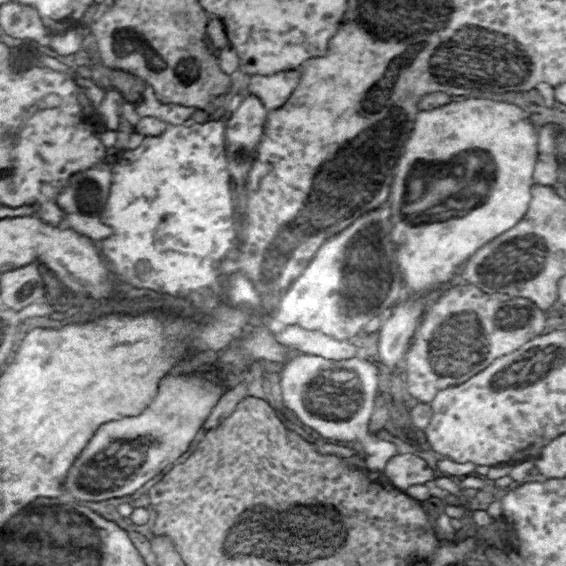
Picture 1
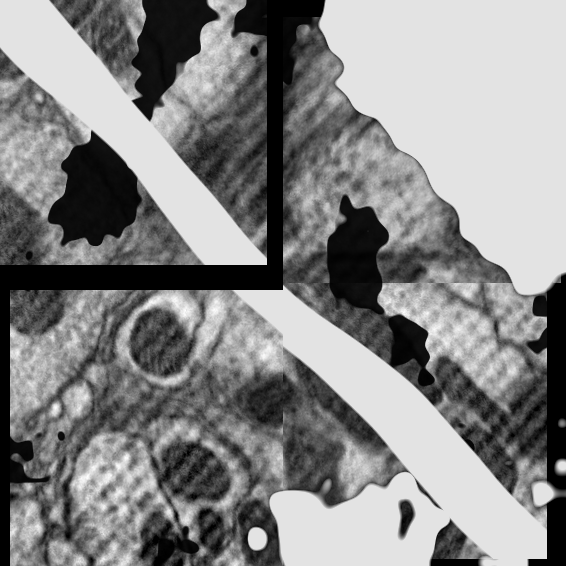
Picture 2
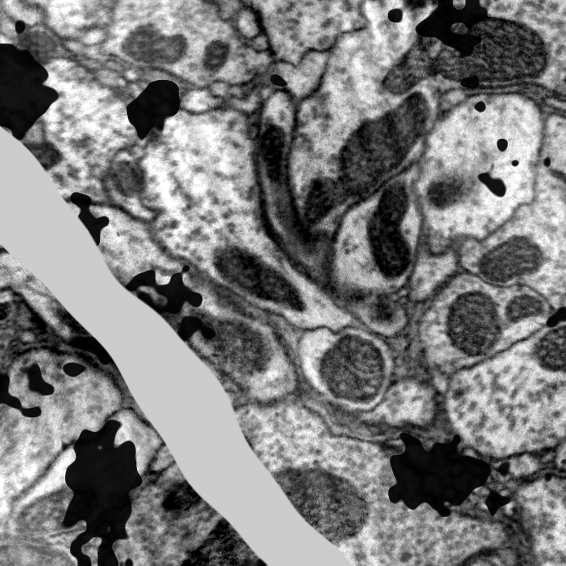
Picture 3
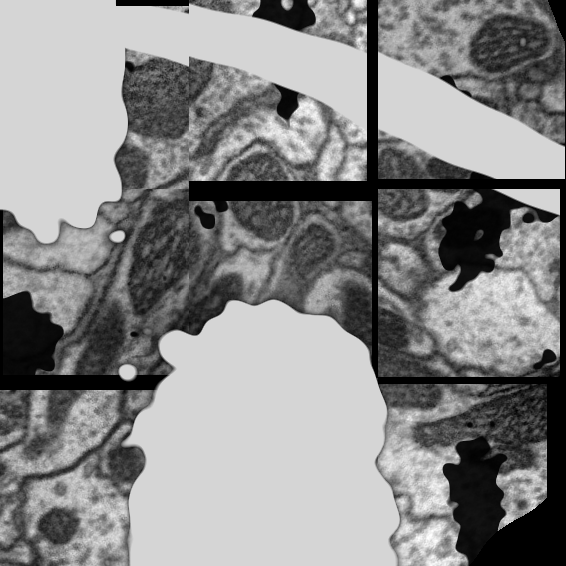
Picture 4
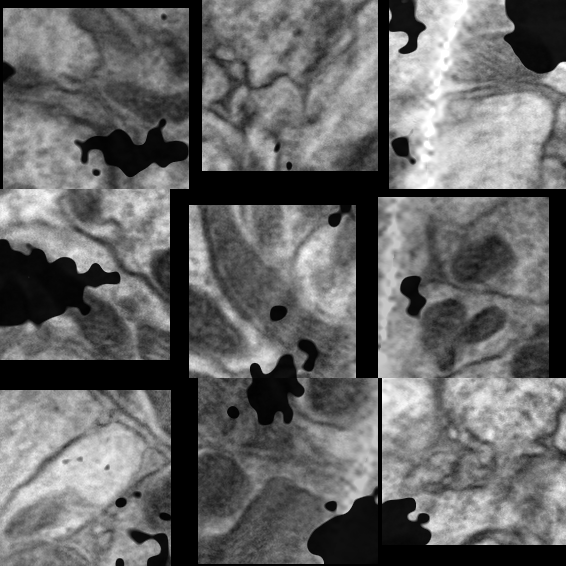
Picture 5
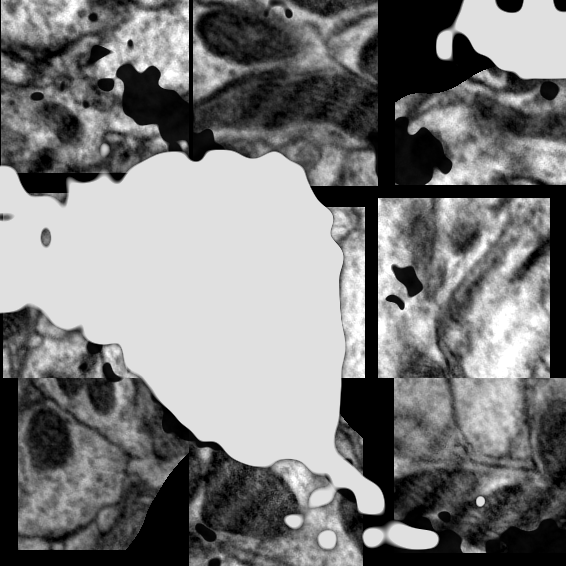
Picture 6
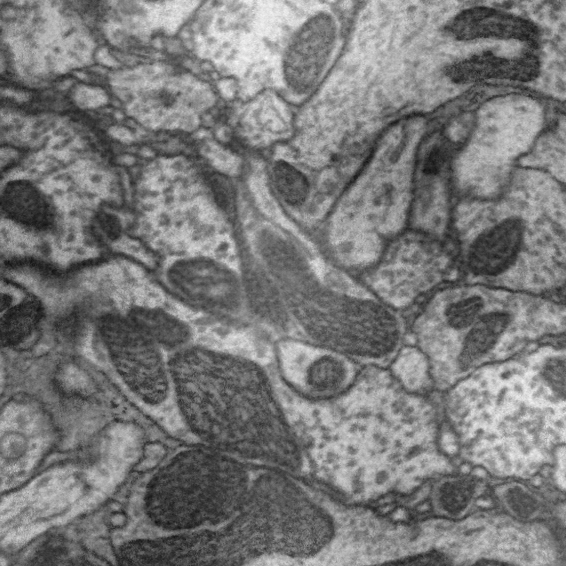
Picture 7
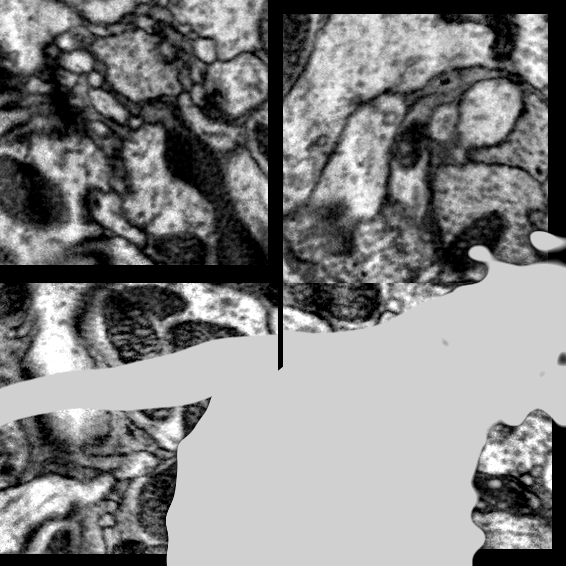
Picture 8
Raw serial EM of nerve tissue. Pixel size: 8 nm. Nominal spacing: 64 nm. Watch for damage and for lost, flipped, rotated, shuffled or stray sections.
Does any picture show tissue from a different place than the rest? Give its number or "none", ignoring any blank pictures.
none

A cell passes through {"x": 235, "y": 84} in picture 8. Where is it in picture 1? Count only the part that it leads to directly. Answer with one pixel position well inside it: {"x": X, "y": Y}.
{"x": 274, "y": 90}

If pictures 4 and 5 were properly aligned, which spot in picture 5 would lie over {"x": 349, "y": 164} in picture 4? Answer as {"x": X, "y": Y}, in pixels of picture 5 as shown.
{"x": 412, "y": 371}

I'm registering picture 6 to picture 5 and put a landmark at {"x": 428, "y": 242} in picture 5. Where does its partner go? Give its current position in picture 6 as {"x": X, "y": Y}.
{"x": 538, "y": 248}

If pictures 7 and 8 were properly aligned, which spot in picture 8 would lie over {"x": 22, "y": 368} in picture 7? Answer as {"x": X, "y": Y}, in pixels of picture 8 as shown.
{"x": 12, "y": 338}

